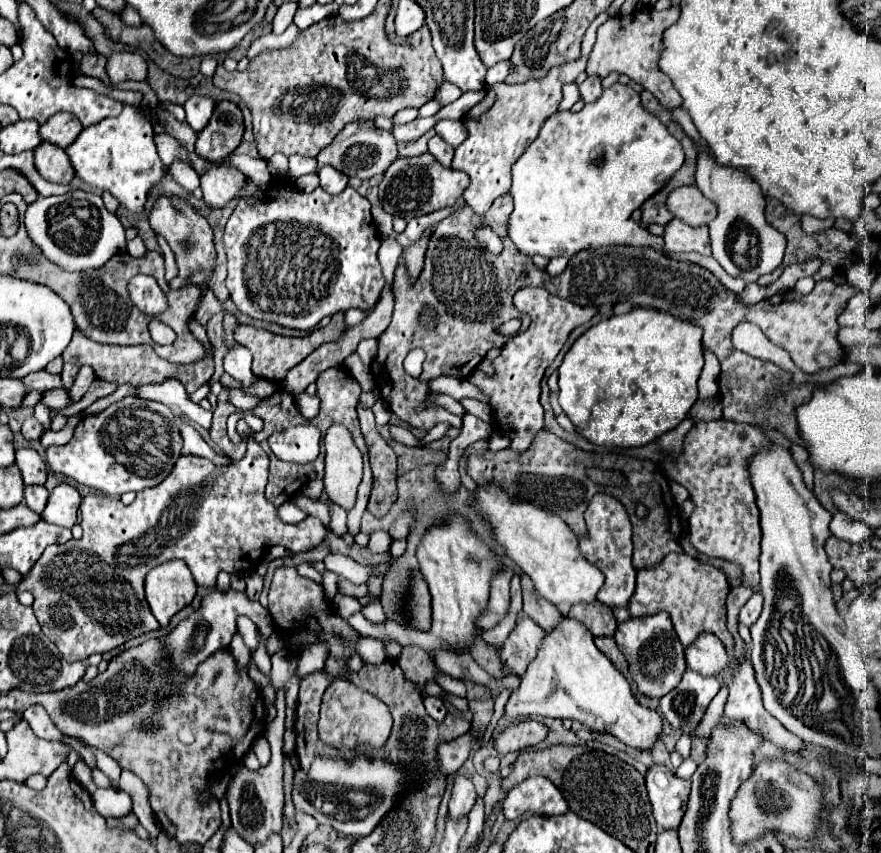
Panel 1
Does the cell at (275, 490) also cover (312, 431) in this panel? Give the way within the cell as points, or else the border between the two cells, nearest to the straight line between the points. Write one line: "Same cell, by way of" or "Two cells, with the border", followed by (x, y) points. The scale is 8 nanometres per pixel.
Two cells, with the border (272, 453), (278, 459), (280, 459), (280, 461), (300, 465), (307, 465), (313, 463), (319, 456), (321, 452), (322, 443)

